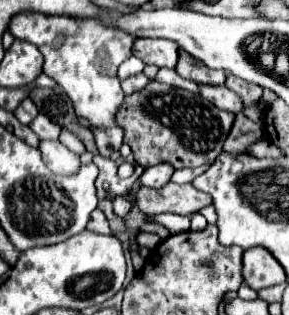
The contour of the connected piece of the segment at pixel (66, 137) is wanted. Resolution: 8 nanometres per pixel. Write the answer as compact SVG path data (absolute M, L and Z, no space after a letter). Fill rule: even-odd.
M63 129L60 133L59 140L69 148L69 150L78 155L81 155L86 150L81 140L69 130Z

